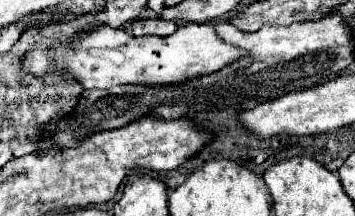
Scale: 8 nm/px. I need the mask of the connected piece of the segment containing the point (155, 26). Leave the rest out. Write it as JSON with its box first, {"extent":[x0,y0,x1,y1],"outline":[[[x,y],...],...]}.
{"extent":[133,18,177,36],"outline":[[[141,18],[133,22],[133,36],[145,36],[145,34],[157,34],[157,36],[169,36],[173,30],[177,30],[177,22],[167,22],[161,18]]]}

